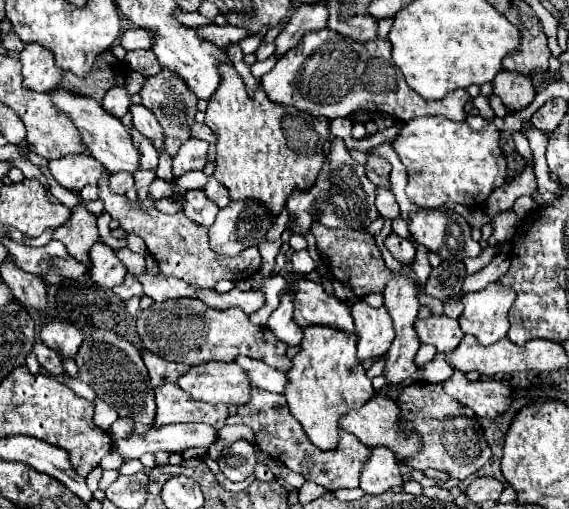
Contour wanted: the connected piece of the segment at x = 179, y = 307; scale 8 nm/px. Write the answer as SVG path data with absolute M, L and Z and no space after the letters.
M196 298L166 300L142 310L138 314L138 334L152 354L188 366L198 366L204 362L230 364L238 356L250 356L276 370L288 372L292 368L292 360L286 358L288 346L284 346L284 342L278 346L278 338L266 326L250 324L248 316L238 308L216 310Z

